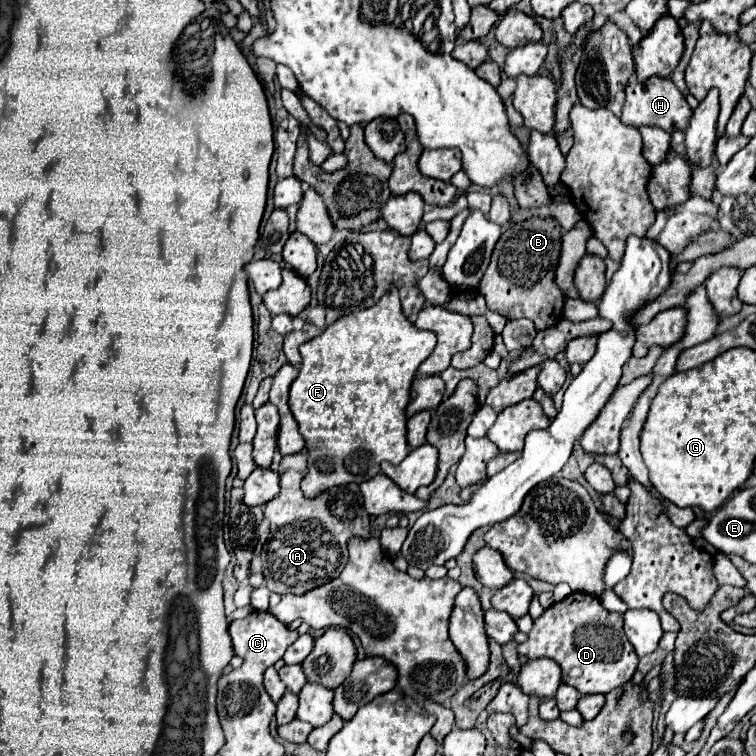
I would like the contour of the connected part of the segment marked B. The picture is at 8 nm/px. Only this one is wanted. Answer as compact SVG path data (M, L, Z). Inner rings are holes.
M528 218L504 228L478 290L490 310L502 314L506 320L528 318L536 330L546 330L562 320L566 300L562 290L554 284L554 268L558 266L562 246L562 226L558 220L554 224L546 218ZM554 224L558 224L558 228L554 228Z

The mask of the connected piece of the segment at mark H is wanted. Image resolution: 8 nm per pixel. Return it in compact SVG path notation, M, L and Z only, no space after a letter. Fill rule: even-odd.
M648 78L646 82L630 82L626 86L626 102L622 108L620 116L622 124L628 126L638 126L638 124L648 124L648 126L658 126L664 132L674 132L674 130L684 130L688 122L688 102L686 96L676 88L676 84L670 78Z

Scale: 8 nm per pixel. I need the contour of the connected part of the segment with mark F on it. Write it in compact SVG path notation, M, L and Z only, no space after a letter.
M392 288L386 296L382 296L376 306L360 310L360 312L352 312L344 318L338 318L334 324L326 326L320 336L316 336L316 338L312 338L312 340L308 340L306 344L300 346L302 364L300 364L300 372L298 372L296 380L290 386L290 410L296 418L296 422L298 422L298 432L302 434L306 448L308 448L308 474L302 480L302 492L304 492L306 498L314 498L314 496L318 496L318 494L322 494L322 492L326 492L334 486L342 486L342 484L350 484L350 482L360 484L364 480L370 480L374 474L380 472L380 462L384 462L384 460L388 460L390 464L400 464L400 460L410 452L410 446L406 442L406 416L404 416L404 410L406 410L408 400L410 400L410 386L412 386L412 380L414 380L418 366L426 360L426 356L430 356L434 346L436 346L436 334L426 332L426 330L418 330L402 314L396 288Z

